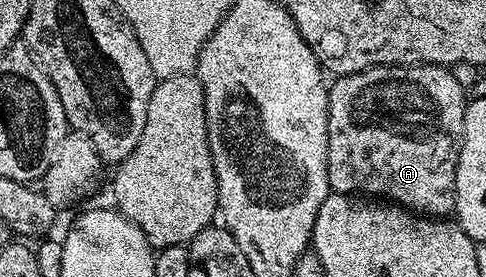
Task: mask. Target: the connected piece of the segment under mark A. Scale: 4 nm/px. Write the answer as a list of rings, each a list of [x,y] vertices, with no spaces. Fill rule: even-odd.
[[[372,66],[369,70],[360,70],[358,74],[343,74],[336,79],[337,83],[329,86],[329,143],[327,144],[327,176],[329,188],[334,194],[353,194],[360,192],[365,196],[376,196],[381,200],[403,206],[422,216],[449,216],[454,213],[455,171],[457,157],[461,151],[461,137],[465,123],[465,104],[467,90],[455,80],[452,69],[443,66]]]

